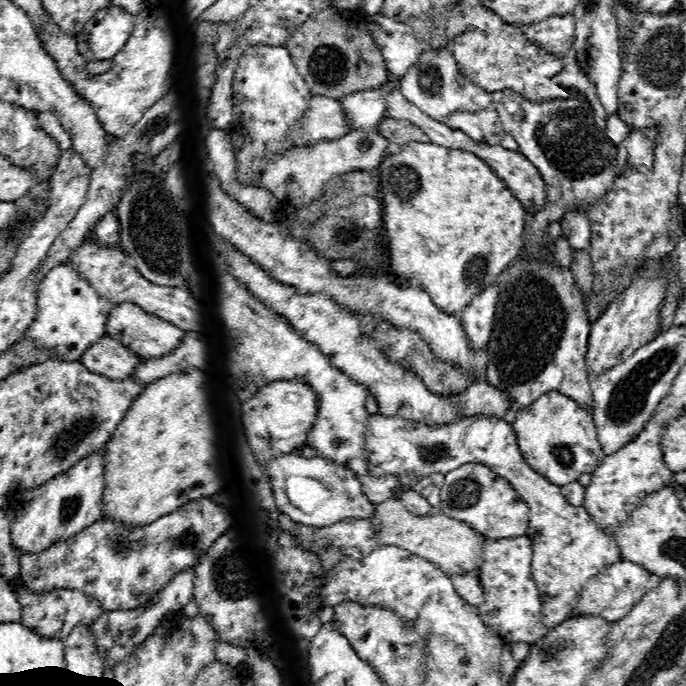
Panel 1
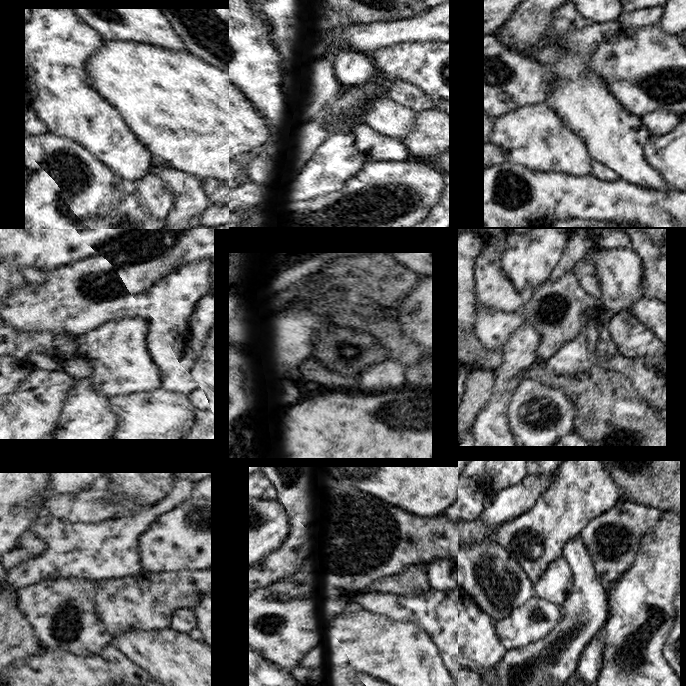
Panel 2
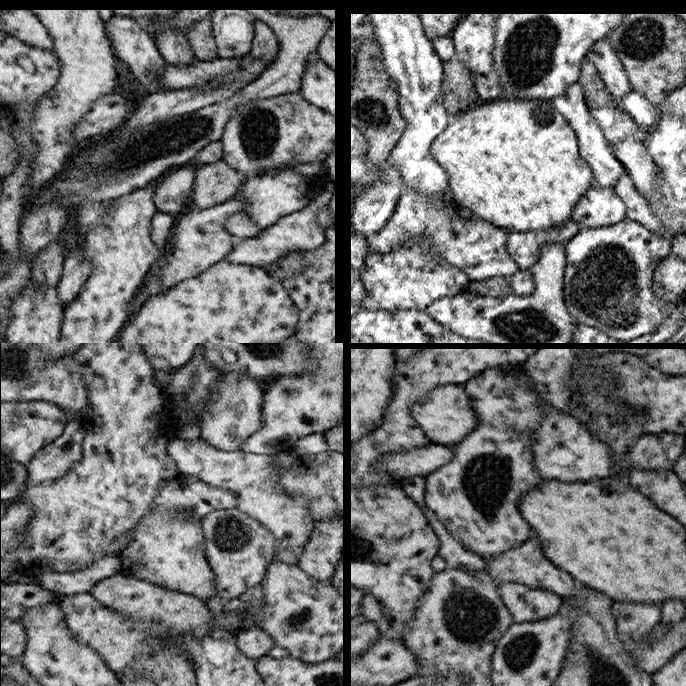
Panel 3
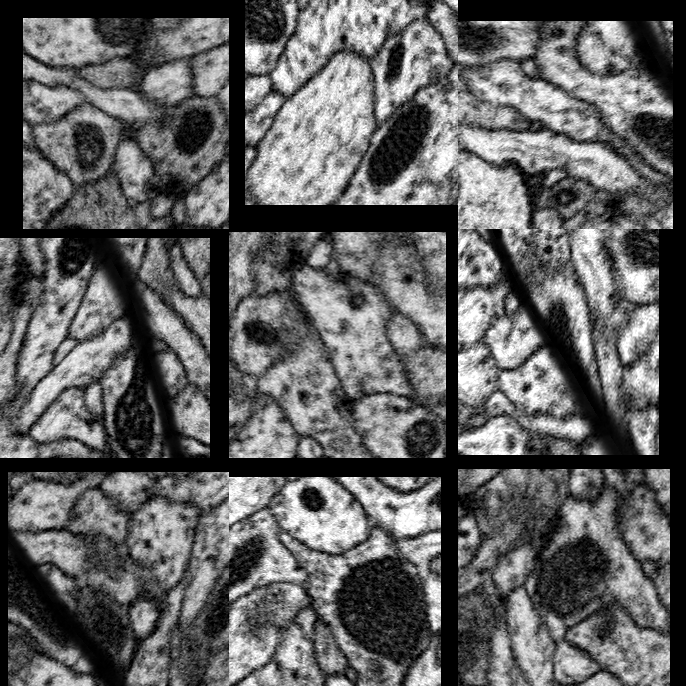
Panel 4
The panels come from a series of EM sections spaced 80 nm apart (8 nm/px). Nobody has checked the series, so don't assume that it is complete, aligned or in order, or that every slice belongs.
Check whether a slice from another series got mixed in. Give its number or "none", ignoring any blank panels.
none

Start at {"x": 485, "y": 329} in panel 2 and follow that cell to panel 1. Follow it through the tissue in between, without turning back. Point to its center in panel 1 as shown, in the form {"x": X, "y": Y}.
{"x": 364, "y": 109}

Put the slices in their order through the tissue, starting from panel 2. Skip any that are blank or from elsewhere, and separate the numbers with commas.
2, 4, 1, 3

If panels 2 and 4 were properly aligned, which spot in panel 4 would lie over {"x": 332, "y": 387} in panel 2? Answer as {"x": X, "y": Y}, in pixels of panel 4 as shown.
{"x": 538, "y": 196}

